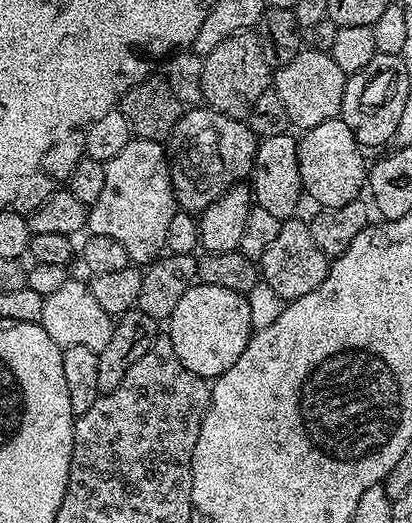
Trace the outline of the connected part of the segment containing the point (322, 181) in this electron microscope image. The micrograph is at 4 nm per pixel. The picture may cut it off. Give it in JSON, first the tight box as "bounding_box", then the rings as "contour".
{"bounding_box":[297,117,367,209],"contour":[[[339,117],[328,119],[323,121],[323,125],[308,128],[302,135],[305,136],[300,136],[297,152],[299,177],[304,194],[308,198],[310,195],[321,209],[347,205],[361,199],[367,187],[366,152],[343,120]]]}

